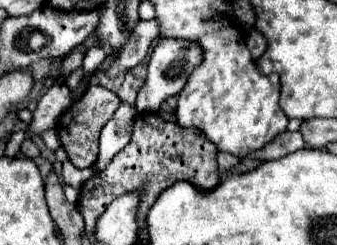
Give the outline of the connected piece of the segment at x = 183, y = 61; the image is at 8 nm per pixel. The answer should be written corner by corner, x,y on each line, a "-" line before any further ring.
160,37
158,45
152,51
150,63
148,63
148,77
144,81
144,87
138,91
136,109
140,113
142,111
158,111
164,99
168,99
170,95
178,95
182,91
182,87
190,79
190,73
202,63
202,59
204,59
202,47
196,41

